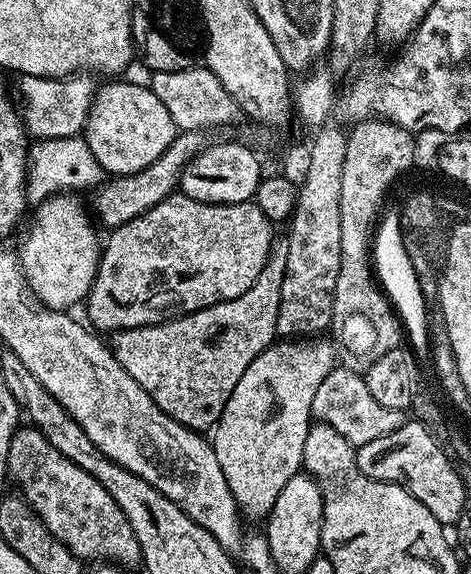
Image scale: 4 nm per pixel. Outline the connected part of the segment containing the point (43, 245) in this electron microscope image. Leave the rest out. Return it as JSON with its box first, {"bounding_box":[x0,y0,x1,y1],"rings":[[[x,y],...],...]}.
{"bounding_box":[18,191,102,311],"rings":[[[61,191],[55,196],[46,198],[45,201],[39,202],[35,206],[36,214],[32,217],[32,226],[29,227],[20,249],[18,248],[18,260],[20,270],[24,272],[24,282],[28,284],[30,292],[45,309],[68,311],[73,308],[71,305],[76,305],[79,301],[81,304],[92,289],[96,269],[100,265],[102,241],[101,238],[96,238],[97,226],[86,205],[86,210],[84,210],[83,203],[76,197],[79,196],[68,191]]]}

